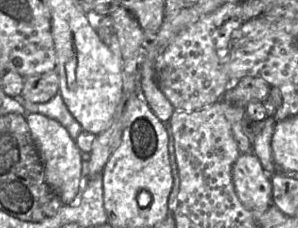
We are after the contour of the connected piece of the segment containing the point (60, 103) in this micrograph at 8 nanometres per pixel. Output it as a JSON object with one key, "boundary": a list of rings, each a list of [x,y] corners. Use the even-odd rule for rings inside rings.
{"boundary":[[[59,92],[46,103],[31,103],[20,97],[17,99],[28,114],[39,113],[59,122],[75,142],[78,135],[83,131],[81,125],[69,112]]]}

